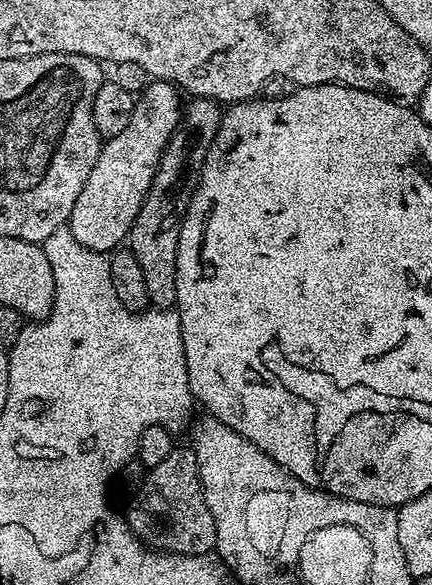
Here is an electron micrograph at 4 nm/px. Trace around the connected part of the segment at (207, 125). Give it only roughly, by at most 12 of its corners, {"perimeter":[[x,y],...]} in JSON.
{"perimeter":[[186,101],[131,227],[156,308],[176,307],[177,242],[224,109]]}

